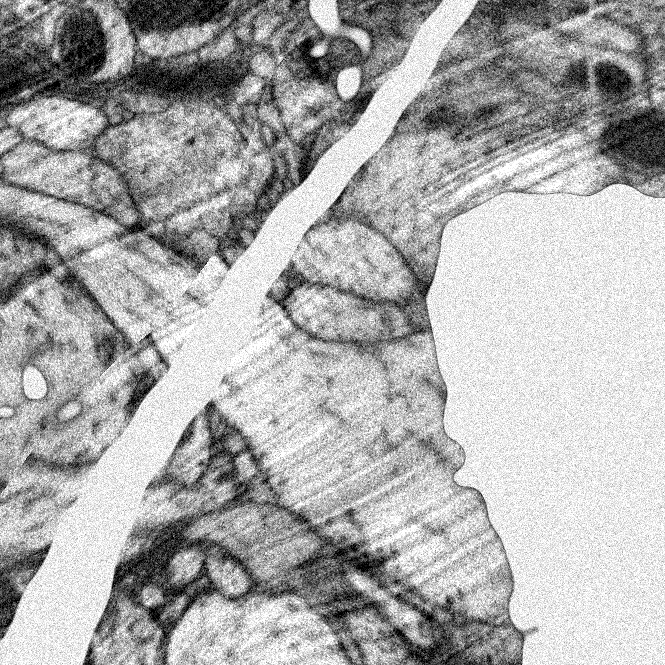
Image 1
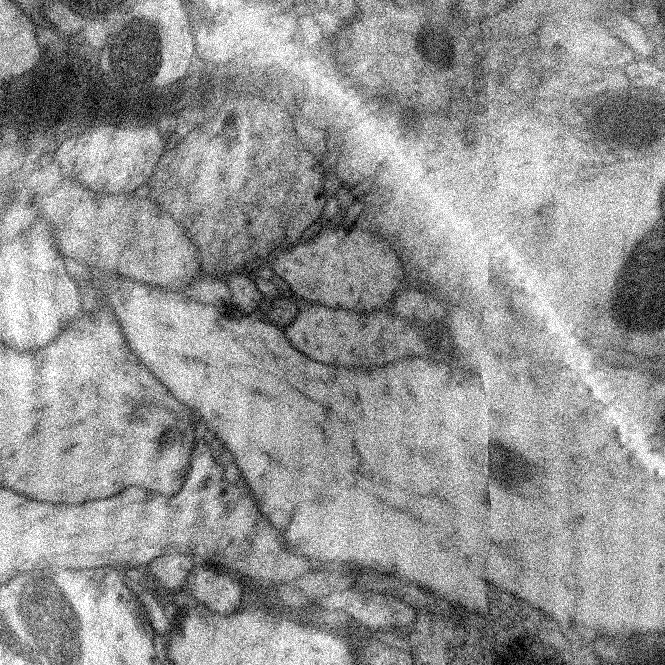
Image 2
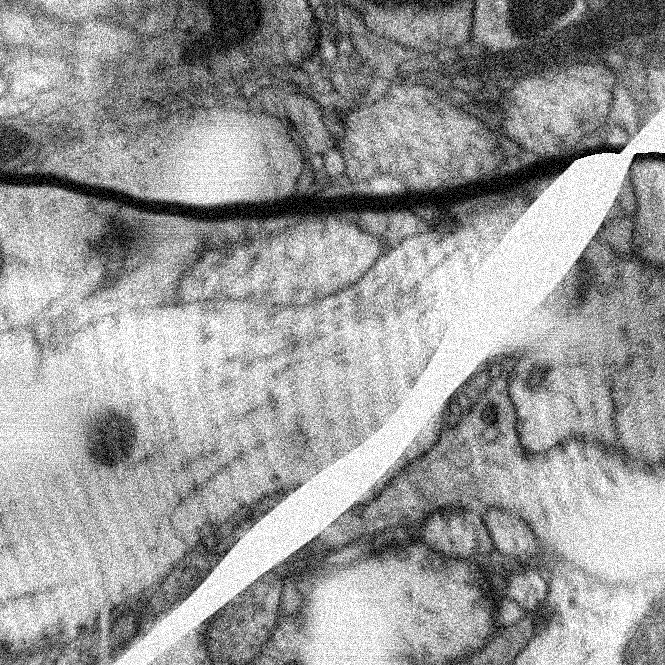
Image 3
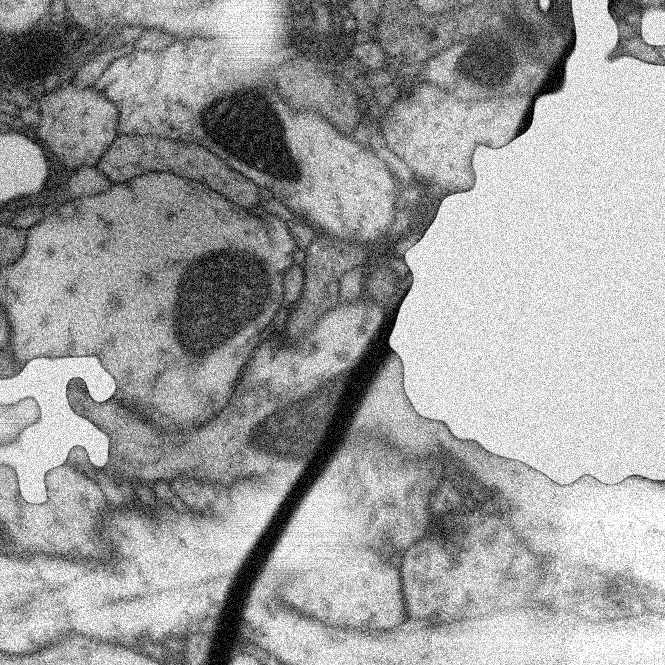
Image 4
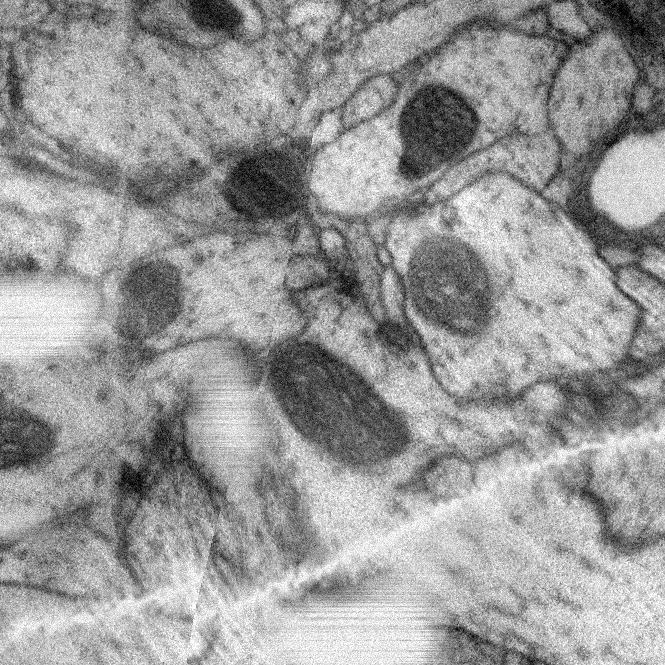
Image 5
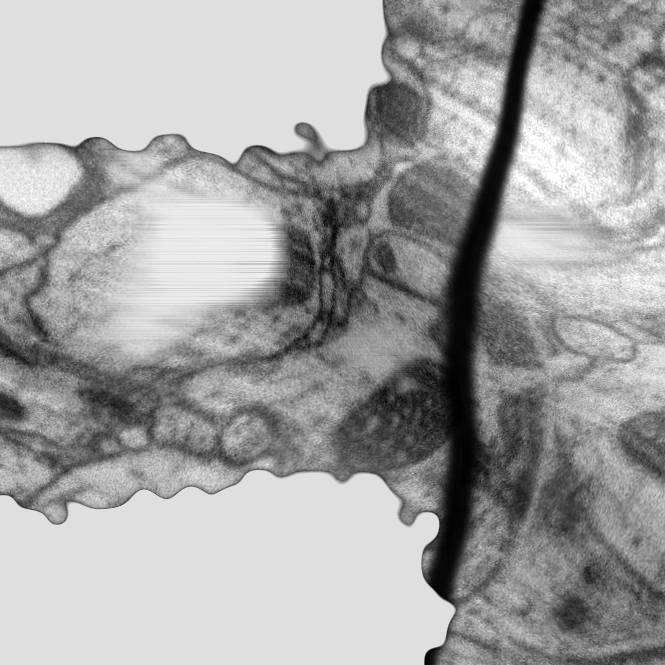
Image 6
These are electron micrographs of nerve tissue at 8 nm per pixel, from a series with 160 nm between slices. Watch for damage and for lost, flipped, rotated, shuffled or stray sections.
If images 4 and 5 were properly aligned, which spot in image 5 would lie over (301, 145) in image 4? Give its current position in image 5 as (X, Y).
(390, 154)

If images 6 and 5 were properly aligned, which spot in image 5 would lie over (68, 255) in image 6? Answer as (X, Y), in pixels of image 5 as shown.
(583, 262)

